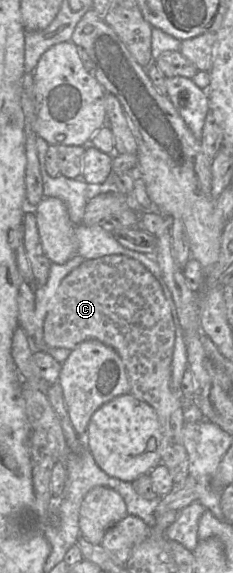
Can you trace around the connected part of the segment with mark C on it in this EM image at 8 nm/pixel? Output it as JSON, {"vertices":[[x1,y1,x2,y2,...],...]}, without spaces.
{"vertices":[[108,255,98,259,87,260,84,263,80,264,78,267,76,267,74,270,72,270,62,280,56,293,49,301,47,315,45,317,43,325,43,343,48,348,65,348,72,351,78,344,89,339,99,340,100,342,112,347,122,358,129,377,129,393,131,393,137,399,144,401,150,406,152,406,158,415,162,431,161,465,165,466,169,470,173,478,174,485,184,485,186,479,189,476,189,458,187,450,183,443,183,427,187,422,184,416,184,412,185,408,190,405,190,402,185,401,183,393,180,389,174,389,172,387,172,359,176,341,176,328,172,312,171,296,167,288,163,284,162,278,157,278,156,276,154,276,140,262,122,255]]}

